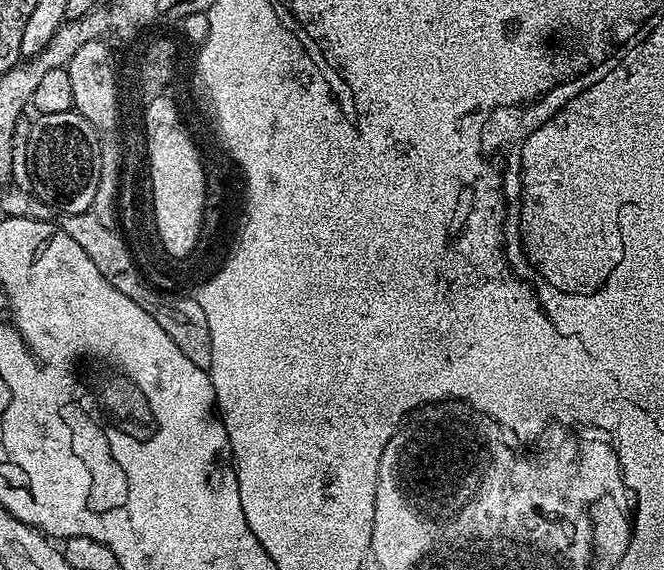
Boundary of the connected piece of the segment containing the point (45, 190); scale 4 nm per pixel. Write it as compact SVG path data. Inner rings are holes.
M75 110L46 114L37 121L28 129L31 191L53 213L69 216L89 211L98 191L101 133Z

